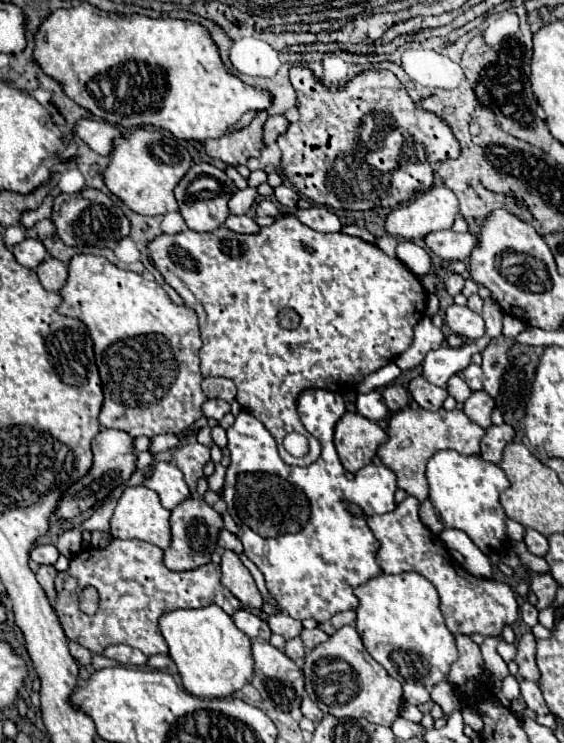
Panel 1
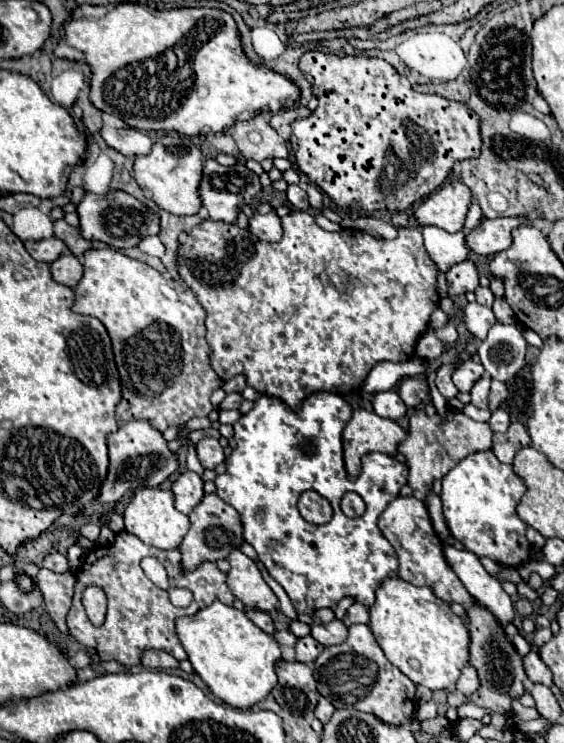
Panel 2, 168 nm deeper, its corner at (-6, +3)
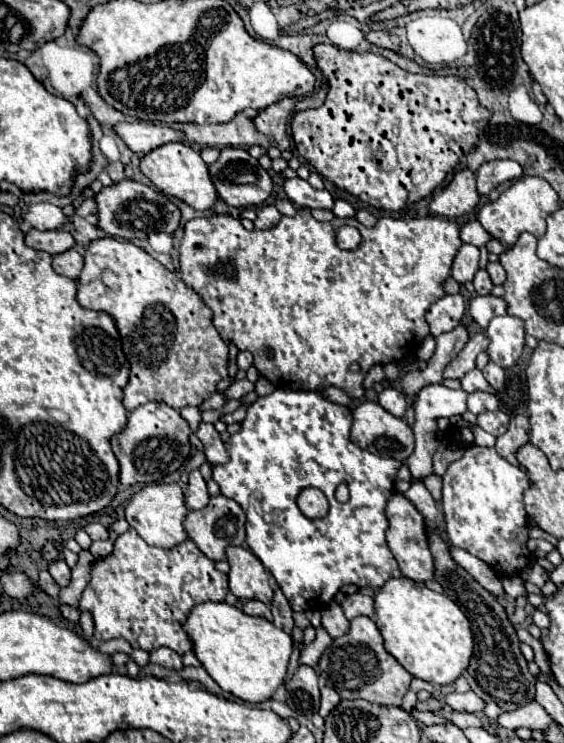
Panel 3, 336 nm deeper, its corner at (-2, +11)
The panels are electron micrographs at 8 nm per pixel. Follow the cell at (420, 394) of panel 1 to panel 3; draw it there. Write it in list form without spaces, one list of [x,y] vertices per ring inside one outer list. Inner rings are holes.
[[[483,332],[469,338],[469,342],[463,346],[463,350],[445,366],[443,376],[445,378],[463,378],[471,368],[475,368],[475,358],[479,352],[487,348],[487,338]]]

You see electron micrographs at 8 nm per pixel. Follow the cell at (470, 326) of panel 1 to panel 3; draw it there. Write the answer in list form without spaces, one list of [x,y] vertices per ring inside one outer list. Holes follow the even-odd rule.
[[[489,294],[489,296],[475,296],[475,298],[471,298],[469,312],[471,312],[471,318],[481,328],[487,328],[489,320],[493,316],[503,316],[507,310],[505,310],[505,300],[503,298],[495,298],[493,294]]]

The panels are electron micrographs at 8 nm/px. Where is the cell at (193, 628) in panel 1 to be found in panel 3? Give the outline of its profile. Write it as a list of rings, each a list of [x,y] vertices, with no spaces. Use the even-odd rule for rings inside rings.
[[[203,602],[191,608],[183,624],[193,652],[207,674],[237,698],[257,704],[271,698],[287,674],[291,656],[291,636],[259,616],[247,616],[227,602]]]

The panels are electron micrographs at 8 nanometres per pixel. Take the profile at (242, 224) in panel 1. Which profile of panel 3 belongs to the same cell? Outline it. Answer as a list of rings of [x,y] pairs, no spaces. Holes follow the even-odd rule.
[[[265,204],[265,206],[259,208],[259,212],[257,212],[255,228],[257,228],[257,230],[273,228],[273,226],[279,222],[279,218],[281,218],[281,214],[279,214],[279,210],[275,208],[275,204]]]

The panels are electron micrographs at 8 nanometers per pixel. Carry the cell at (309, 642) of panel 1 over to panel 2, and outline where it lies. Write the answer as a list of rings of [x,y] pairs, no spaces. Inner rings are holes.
[[[331,620],[329,624],[319,624],[319,626],[313,626],[311,628],[311,636],[323,644],[323,646],[335,646],[335,644],[341,644],[345,642],[347,638],[347,626],[341,622],[341,620]]]

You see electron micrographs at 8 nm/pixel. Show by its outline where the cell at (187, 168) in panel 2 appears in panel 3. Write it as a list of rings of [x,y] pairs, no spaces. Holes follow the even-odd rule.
[[[169,142],[145,154],[141,158],[141,172],[155,184],[159,192],[175,196],[195,210],[209,210],[217,200],[217,192],[211,184],[207,164],[199,156],[199,152],[185,142]]]

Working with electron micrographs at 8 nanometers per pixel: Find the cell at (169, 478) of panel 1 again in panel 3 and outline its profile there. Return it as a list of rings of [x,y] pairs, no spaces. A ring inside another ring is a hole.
[[[193,470],[189,474],[189,482],[187,482],[187,490],[185,490],[185,506],[189,510],[199,510],[205,508],[209,500],[209,492],[207,492],[207,484],[201,478],[199,470]]]

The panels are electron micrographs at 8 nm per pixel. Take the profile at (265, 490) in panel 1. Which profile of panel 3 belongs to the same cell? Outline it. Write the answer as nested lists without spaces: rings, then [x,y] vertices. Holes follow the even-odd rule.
[[[275,390],[247,406],[239,432],[225,444],[229,462],[213,468],[213,480],[219,484],[221,494],[235,500],[247,514],[247,546],[275,576],[295,612],[323,608],[323,604],[335,598],[341,586],[355,584],[359,588],[381,588],[389,578],[401,576],[385,540],[385,530],[389,526],[385,502],[393,494],[393,482],[401,462],[375,456],[355,446],[349,440],[351,420],[349,406],[327,400],[319,390]],[[341,480],[351,480],[351,498],[345,504],[335,498]],[[305,486],[315,486],[325,492],[329,500],[329,514],[325,518],[311,520],[299,512],[295,498]]]

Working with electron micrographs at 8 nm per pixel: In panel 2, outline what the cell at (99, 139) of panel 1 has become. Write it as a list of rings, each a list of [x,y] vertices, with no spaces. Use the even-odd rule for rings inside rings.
[[[103,126],[101,136],[111,148],[115,148],[117,152],[121,152],[125,156],[147,154],[147,152],[151,152],[151,146],[153,146],[153,140],[149,138],[149,134],[135,130],[135,128]]]

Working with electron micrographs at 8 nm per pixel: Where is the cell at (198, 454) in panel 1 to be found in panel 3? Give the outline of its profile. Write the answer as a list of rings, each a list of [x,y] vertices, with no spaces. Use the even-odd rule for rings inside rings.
[[[201,422],[197,436],[203,442],[203,452],[205,452],[205,458],[209,464],[225,464],[229,460],[225,446],[223,446],[217,430],[213,428],[213,424]]]

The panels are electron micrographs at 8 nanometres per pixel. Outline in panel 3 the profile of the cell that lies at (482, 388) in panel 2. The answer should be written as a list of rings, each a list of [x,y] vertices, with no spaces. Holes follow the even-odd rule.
[[[477,390],[477,392],[471,392],[471,394],[467,396],[467,408],[469,408],[473,414],[481,414],[481,412],[485,412],[485,410],[497,410],[497,408],[499,408],[499,402],[497,402],[495,394]]]

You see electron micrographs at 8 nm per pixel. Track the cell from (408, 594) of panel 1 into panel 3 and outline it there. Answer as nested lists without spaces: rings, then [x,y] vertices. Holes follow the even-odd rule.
[[[405,576],[389,578],[375,594],[375,624],[385,640],[385,650],[415,678],[435,686],[455,682],[473,654],[473,634],[467,616],[447,596]]]

